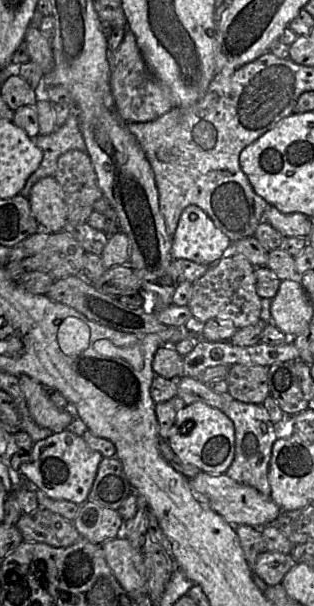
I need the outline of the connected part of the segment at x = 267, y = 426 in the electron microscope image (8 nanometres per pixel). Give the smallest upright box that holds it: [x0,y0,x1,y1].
[222,399,277,497]

